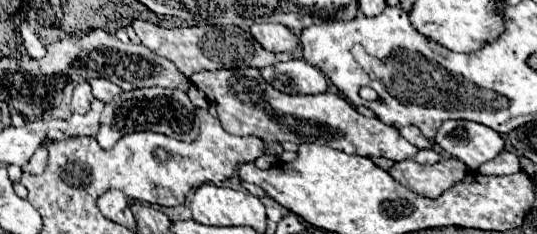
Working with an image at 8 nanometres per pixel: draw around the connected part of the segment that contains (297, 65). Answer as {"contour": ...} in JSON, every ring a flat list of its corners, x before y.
{"contour":[[299,59,265,67,261,75,271,87,289,95,313,95,327,91,325,75,307,61]]}

